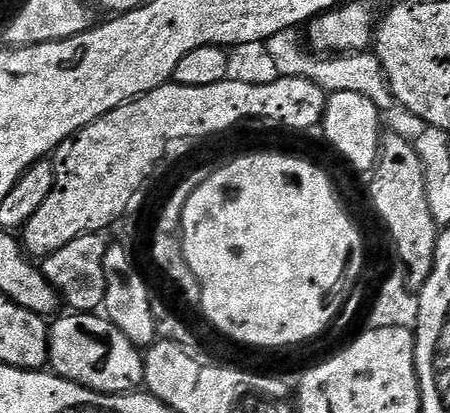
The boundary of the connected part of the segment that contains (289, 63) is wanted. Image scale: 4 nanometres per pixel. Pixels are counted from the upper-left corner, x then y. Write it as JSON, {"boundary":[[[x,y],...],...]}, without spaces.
{"boundary":[[[295,29],[277,33],[267,40],[266,45],[280,76],[288,75],[313,81],[313,85],[321,85],[321,89],[328,93],[361,93],[361,97],[369,97],[369,101],[373,101],[373,105],[377,105],[383,113],[396,106],[395,95],[387,84],[387,74],[383,72],[381,61],[370,50],[354,53],[312,53],[301,46],[300,32]]]}

